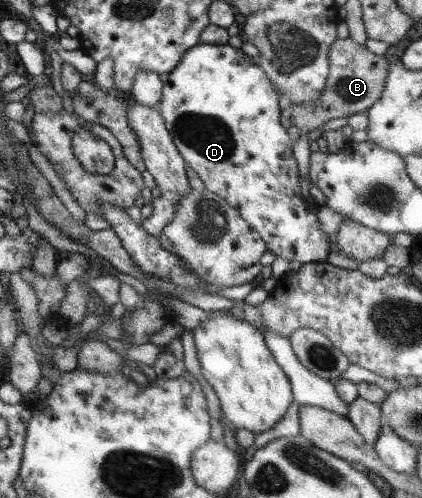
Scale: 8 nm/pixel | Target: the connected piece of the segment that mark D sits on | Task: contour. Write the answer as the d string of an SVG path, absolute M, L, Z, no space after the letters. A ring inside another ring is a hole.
M199 43L194 47L188 49L182 54L178 65L169 73L168 81L163 83L163 95L159 103L159 112L164 118L166 129L170 132L172 141L178 148L180 155L188 163L188 167L192 167L194 171L200 176L204 182L206 190L211 191L213 194L219 195L224 198L231 207L238 211L238 215L246 223L250 223L250 227L258 235L260 235L266 250L272 251L272 255L276 259L286 259L290 261L299 261L300 263L310 263L317 261L324 261L327 259L328 254L331 252L330 238L320 230L320 222L316 218L317 209L310 209L302 199L300 193L300 180L299 180L299 167L297 161L293 156L293 145L288 132L280 122L280 105L278 104L279 93L274 87L266 72L257 64L256 60L244 54L242 50L234 49L230 44L202 44Z

